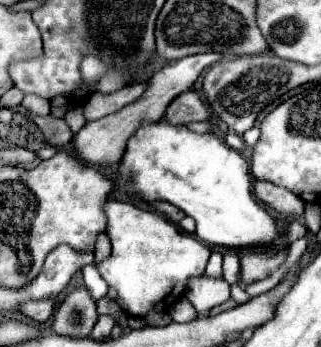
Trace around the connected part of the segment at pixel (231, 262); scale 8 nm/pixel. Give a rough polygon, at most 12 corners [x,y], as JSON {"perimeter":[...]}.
{"perimeter":[[233,250],[223,254],[223,278],[235,284],[239,258]]}

